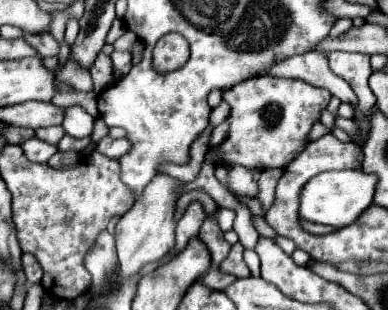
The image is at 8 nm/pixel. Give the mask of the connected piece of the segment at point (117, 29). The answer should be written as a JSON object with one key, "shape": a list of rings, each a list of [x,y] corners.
{"shape":[[[114,19],[114,23],[112,23],[112,27],[110,27],[110,31],[108,31],[108,37],[106,37],[106,43],[114,43],[118,37],[122,37],[124,35],[124,31],[126,31],[126,27],[124,27],[124,21],[122,19]]]}

